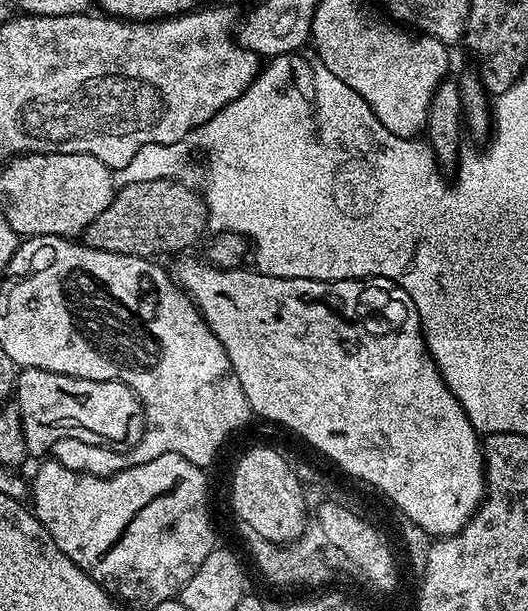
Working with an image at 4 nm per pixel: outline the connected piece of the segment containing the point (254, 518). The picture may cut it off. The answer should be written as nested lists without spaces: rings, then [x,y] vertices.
[[[255,446],[245,451],[231,478],[230,509],[237,508],[247,522],[269,538],[291,538],[298,534],[303,520],[302,499],[289,472],[291,468],[292,463],[286,462],[271,446]]]

